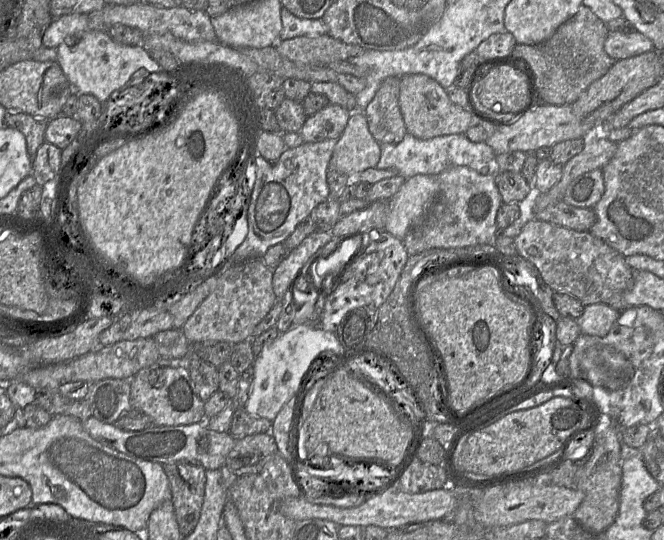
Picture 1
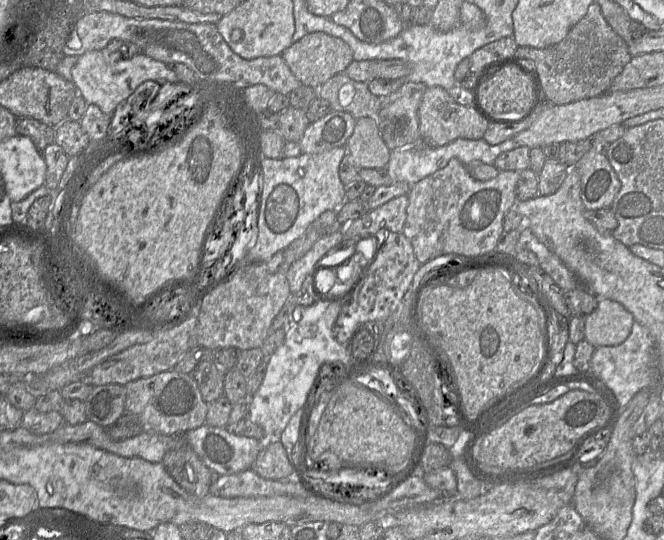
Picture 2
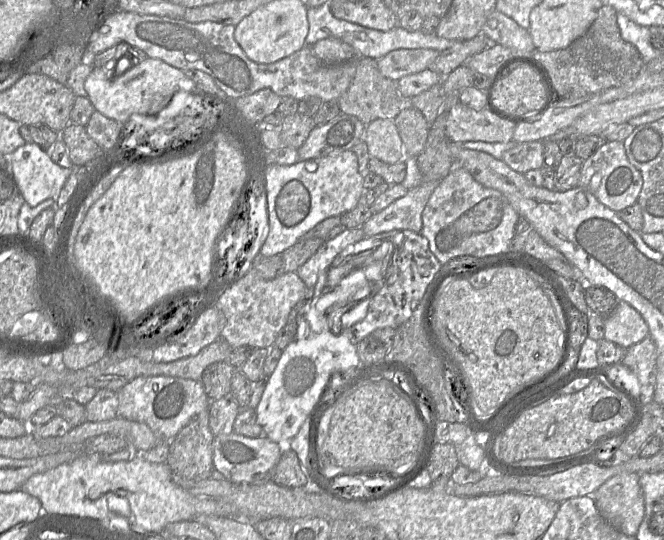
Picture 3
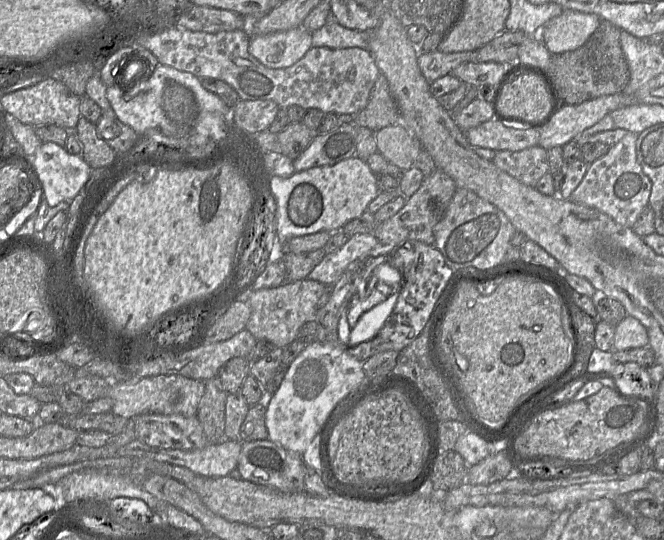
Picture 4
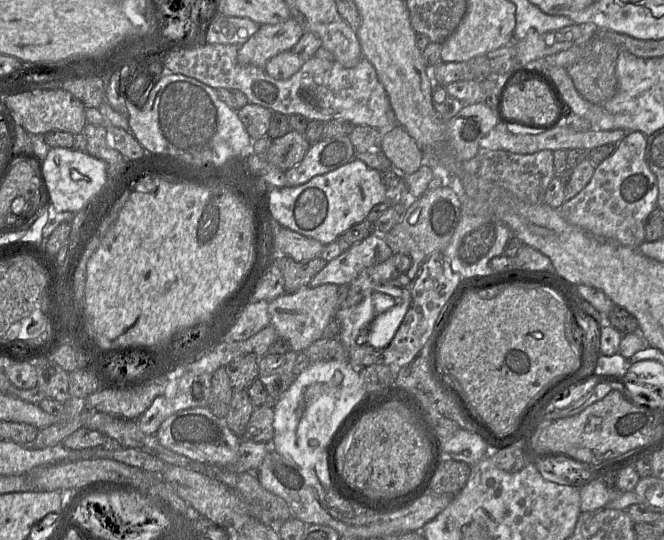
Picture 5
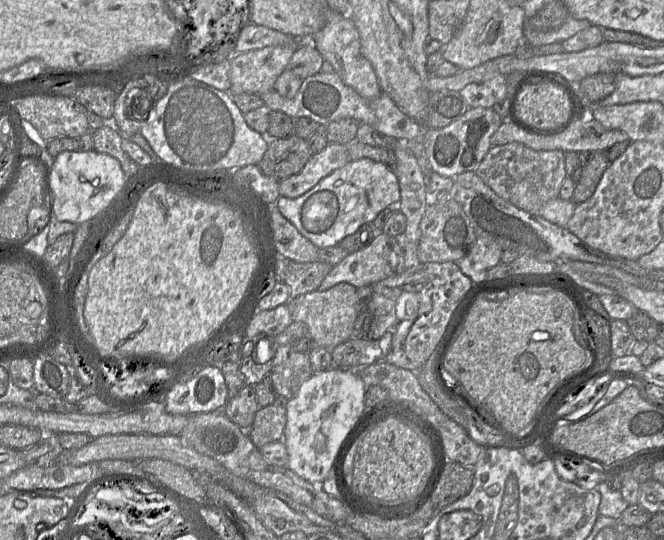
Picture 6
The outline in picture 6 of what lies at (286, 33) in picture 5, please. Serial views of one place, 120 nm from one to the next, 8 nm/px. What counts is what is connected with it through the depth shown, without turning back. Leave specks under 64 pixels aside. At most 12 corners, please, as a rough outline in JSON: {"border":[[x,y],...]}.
{"border":[[268,46],[230,59],[230,91],[273,90],[296,48]]}

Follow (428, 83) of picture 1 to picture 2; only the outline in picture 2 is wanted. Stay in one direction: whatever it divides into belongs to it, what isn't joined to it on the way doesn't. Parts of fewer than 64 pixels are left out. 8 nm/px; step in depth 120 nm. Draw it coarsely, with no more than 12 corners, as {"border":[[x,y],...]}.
{"border":[[427,87],[418,108],[424,145],[483,139],[478,107]]}

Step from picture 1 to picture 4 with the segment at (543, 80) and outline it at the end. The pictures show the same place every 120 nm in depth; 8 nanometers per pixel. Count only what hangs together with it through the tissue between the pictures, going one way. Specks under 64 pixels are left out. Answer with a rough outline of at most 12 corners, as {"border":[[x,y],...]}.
{"border":[[601,20],[579,48],[551,56],[563,104],[622,92],[620,29]]}

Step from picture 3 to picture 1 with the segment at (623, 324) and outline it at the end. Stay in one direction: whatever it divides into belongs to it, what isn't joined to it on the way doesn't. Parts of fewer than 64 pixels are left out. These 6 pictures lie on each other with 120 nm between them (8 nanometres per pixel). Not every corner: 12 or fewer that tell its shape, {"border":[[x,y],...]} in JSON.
{"border":[[605,303],[584,306],[581,333],[604,337],[620,316]]}

